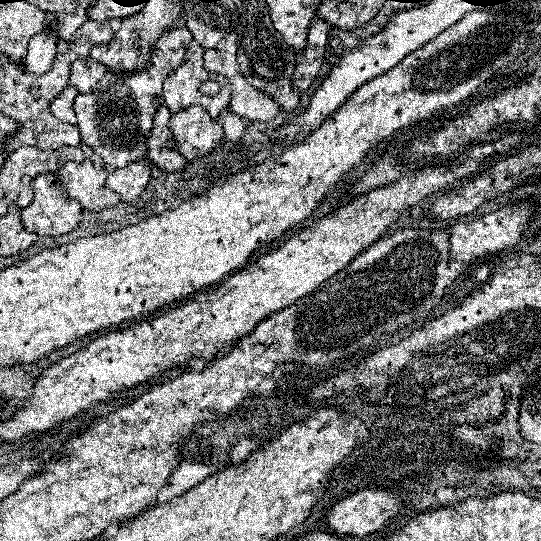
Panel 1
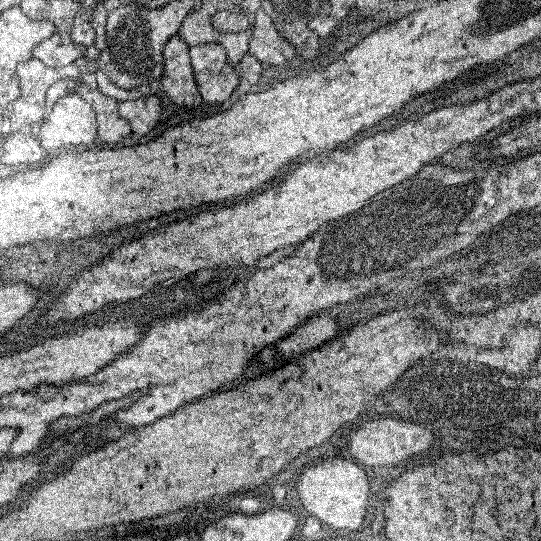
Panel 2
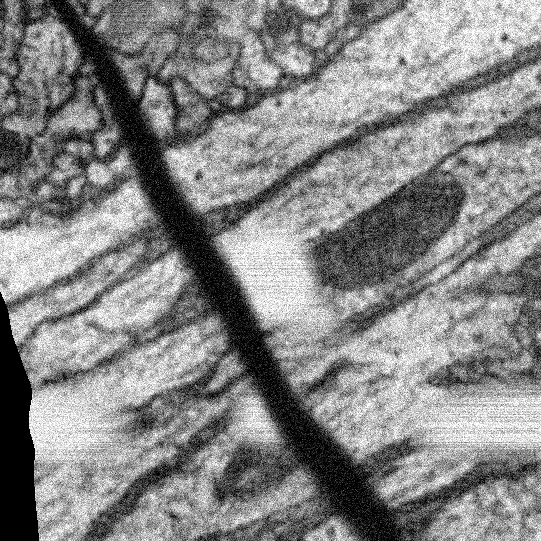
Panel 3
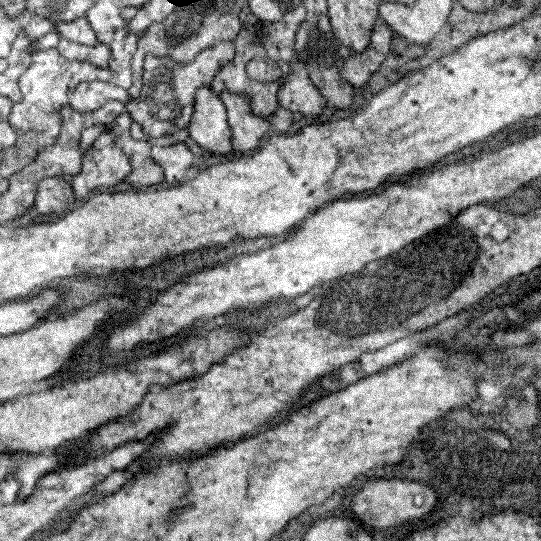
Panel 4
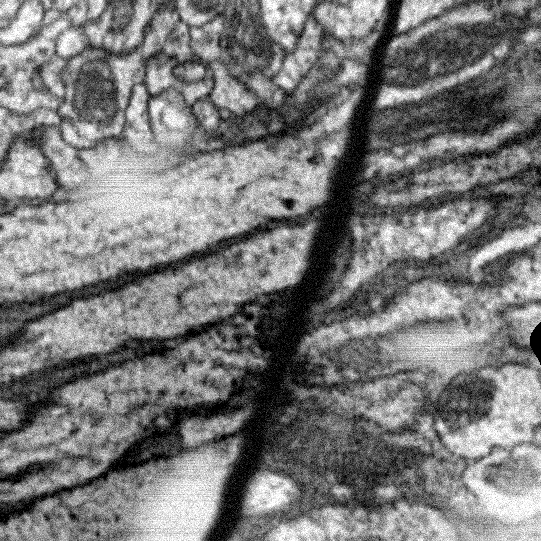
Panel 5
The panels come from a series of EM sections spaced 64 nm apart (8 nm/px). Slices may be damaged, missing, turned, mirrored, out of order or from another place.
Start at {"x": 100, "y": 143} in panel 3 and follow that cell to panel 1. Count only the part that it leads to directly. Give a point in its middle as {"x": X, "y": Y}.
{"x": 53, "y": 213}

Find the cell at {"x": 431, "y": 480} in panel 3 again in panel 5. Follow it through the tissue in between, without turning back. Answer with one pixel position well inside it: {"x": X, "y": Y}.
{"x": 257, "y": 493}

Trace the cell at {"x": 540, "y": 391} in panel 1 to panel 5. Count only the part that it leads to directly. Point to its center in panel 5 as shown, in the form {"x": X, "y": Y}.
{"x": 497, "y": 407}

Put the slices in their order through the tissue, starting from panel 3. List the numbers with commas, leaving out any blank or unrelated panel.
3, 4, 2, 5, 1

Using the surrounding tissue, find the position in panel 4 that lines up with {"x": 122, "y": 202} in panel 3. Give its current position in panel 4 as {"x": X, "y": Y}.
{"x": 66, "y": 236}

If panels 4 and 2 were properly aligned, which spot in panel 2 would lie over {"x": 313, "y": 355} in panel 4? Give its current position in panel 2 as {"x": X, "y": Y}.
{"x": 316, "y": 296}

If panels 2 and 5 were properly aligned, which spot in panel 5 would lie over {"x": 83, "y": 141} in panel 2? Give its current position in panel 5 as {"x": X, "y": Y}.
{"x": 44, "y": 193}

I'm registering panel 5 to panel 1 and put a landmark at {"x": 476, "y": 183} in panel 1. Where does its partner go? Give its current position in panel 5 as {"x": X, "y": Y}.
{"x": 401, "y": 181}

